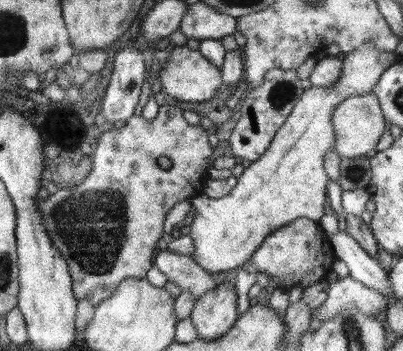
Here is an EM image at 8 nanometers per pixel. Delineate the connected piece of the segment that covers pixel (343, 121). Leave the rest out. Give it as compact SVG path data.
M373 92L352 95L336 105L332 114L334 125L334 146L340 157L352 159L352 157L365 156L369 151L376 148L381 135L384 133L386 119L382 115L380 103Z

